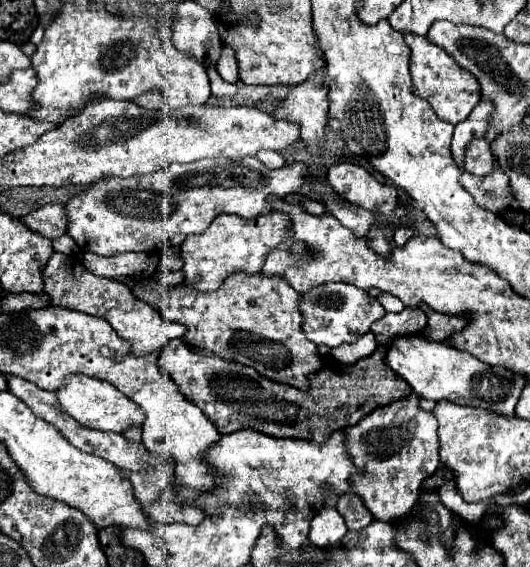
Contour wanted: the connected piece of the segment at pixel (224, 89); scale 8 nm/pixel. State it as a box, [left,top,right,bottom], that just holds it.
[207,66,237,96]

